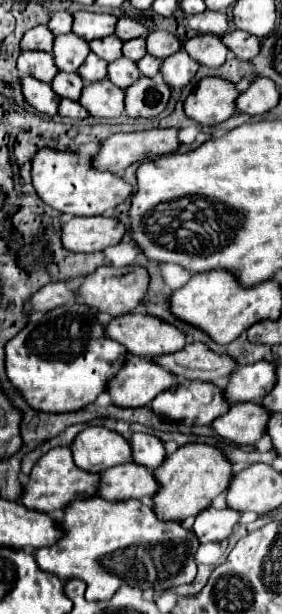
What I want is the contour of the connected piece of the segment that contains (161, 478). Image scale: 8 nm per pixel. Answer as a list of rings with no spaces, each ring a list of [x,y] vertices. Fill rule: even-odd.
[[[187,443],[179,447],[173,455],[169,455],[161,467],[153,471],[153,477],[159,485],[157,493],[151,497],[151,507],[161,521],[183,521],[207,509],[211,501],[225,491],[229,479],[233,477],[231,463],[223,457],[223,453],[211,445],[203,443]]]

